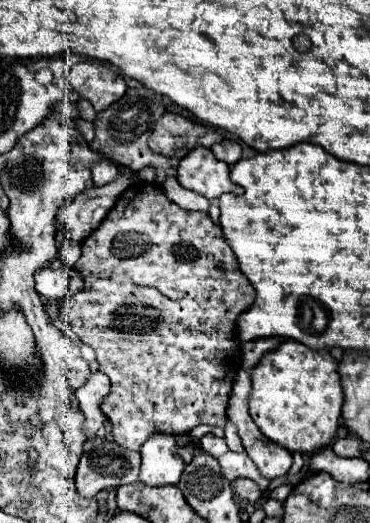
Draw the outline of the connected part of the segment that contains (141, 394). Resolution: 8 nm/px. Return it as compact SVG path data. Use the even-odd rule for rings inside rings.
M138 182L134 186L130 186L116 202L116 206L108 212L108 216L104 218L104 222L82 242L82 256L74 266L84 280L84 290L82 294L76 294L72 298L72 304L76 304L76 308L72 308L68 314L62 314L62 320L72 328L72 332L88 346L92 346L92 342L96 342L94 352L96 352L96 362L100 364L100 370L110 378L112 388L110 394L102 400L100 410L104 412L104 416L112 422L112 436L114 440L130 450L140 450L140 446L156 432L162 434L172 434L172 436L180 436L180 434L190 434L192 428L196 428L198 424L210 424L210 426L222 426L226 424L226 406L228 406L228 396L232 392L232 382L236 372L240 370L240 344L234 336L234 326L236 326L236 318L250 308L250 304L256 298L256 290L252 288L252 284L246 280L246 276L240 272L238 262L234 258L234 252L228 248L224 236L222 236L222 228L218 224L214 224L210 220L210 216L206 212L192 212L192 210L184 210L180 206L176 206L174 202L170 202L162 188L154 182ZM140 302L144 302L144 306L156 306L156 322L160 322L160 326L156 326L156 330L144 330L144 334L140 334L140 330L136 330L136 334L100 334L100 338L92 338L92 330L112 330L112 326L120 324L120 318L128 318L128 314L124 314L124 306L140 306Z

